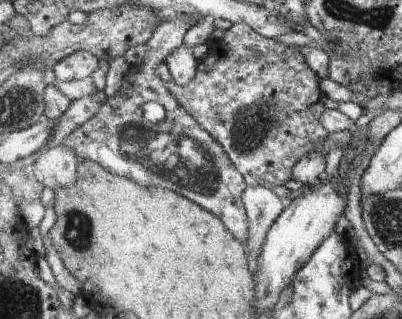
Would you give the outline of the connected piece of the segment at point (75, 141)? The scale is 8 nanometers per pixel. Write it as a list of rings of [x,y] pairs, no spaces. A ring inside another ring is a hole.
[[[192,17],[160,23],[152,38],[145,43],[148,49],[144,61],[138,69],[128,73],[128,85],[121,86],[116,97],[108,99],[90,121],[80,125],[64,141],[63,146],[76,151],[79,163],[96,161],[111,173],[131,178],[140,185],[161,186],[191,199],[222,220],[247,250],[250,223],[244,209],[247,182],[243,174],[233,165],[224,147],[194,121],[156,73],[156,67],[165,64],[172,48],[182,46],[187,32],[198,23],[200,21],[194,21]],[[149,101],[164,107],[167,117],[162,123],[154,125],[144,117],[144,105]]]

